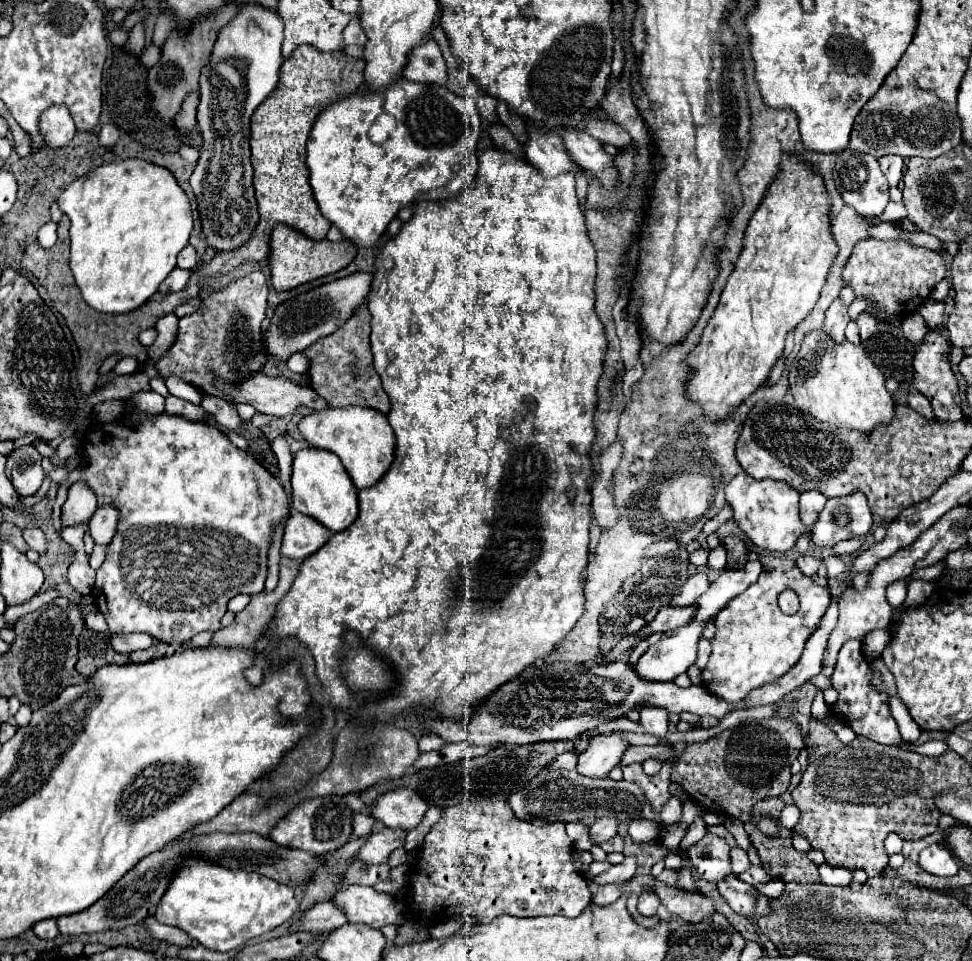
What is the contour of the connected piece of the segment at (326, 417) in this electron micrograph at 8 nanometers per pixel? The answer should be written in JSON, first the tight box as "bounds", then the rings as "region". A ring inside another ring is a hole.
{"bounds":[299,407,395,489],"region":[[[343,407],[317,411],[303,417],[299,429],[301,435],[311,443],[311,447],[327,449],[339,455],[357,489],[375,485],[389,471],[395,459],[395,433],[387,417],[369,407]]]}

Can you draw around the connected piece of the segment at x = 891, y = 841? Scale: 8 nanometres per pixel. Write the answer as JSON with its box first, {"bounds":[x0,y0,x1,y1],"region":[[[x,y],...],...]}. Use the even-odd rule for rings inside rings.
{"bounds":[884,833,903,855],"region":[[[890,833],[884,841],[887,854],[893,855],[901,853],[903,840],[895,833]]]}

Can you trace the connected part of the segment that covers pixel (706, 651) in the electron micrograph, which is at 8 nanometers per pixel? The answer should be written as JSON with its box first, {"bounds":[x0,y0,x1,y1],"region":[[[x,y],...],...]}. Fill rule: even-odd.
{"bounds":[697,639,711,669],"region":[[[701,639],[699,641],[699,659],[697,659],[699,669],[703,669],[707,665],[709,655],[711,655],[711,643],[709,643],[709,639]]]}

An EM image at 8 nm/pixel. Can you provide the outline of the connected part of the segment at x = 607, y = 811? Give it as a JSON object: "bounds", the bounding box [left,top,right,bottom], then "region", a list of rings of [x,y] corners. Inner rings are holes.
{"bounds":[509,753,681,827],"region":[[[559,753],[551,759],[551,763],[535,775],[527,783],[527,787],[519,789],[509,797],[509,805],[513,813],[519,819],[531,821],[533,825],[543,825],[543,823],[555,823],[555,821],[589,821],[597,817],[617,817],[617,821],[627,827],[633,819],[651,819],[661,825],[675,825],[681,819],[681,801],[677,797],[671,797],[659,813],[651,809],[647,797],[643,797],[643,789],[637,789],[635,783],[627,783],[625,779],[621,781],[611,781],[611,779],[589,779],[579,775],[577,771],[577,757],[575,753]]]}

